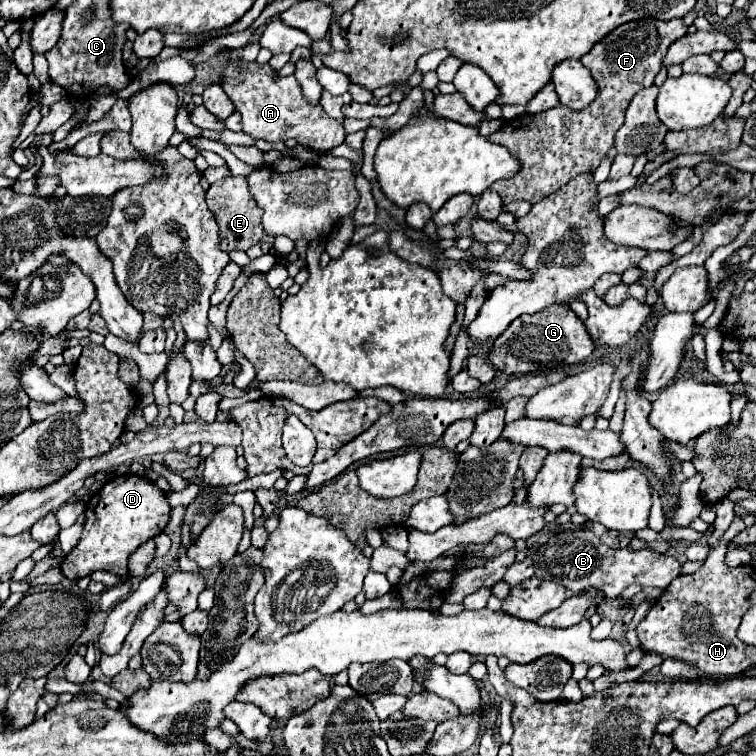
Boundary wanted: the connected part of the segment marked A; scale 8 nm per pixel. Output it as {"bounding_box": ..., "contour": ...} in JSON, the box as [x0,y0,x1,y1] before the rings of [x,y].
{"bounding_box":[221,61,345,151],"contour":[[[231,61],[223,77],[221,85],[243,117],[243,131],[253,139],[283,143],[293,137],[301,145],[317,151],[329,151],[345,141],[343,125],[337,119],[331,119],[321,105],[311,105],[301,97],[295,75],[275,81],[275,71],[269,65],[259,65],[257,61],[247,65],[243,61]]]}

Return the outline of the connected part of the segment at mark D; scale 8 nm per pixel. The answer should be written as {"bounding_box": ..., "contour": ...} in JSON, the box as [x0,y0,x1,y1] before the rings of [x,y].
{"bounding_box":[61,475,171,579],"contour":[[[115,475],[109,479],[85,507],[83,535],[69,555],[61,563],[61,571],[67,579],[81,579],[93,571],[109,571],[119,577],[127,577],[127,559],[147,539],[159,535],[169,521],[171,507],[167,495],[149,479],[139,475]]]}

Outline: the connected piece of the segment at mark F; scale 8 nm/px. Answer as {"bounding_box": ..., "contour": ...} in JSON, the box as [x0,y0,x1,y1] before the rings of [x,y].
{"bounding_box":[487,17,687,205],"contour":[[[643,17],[619,25],[603,41],[595,43],[593,49],[581,57],[581,63],[589,67],[591,77],[599,87],[595,101],[589,103],[585,111],[571,111],[569,107],[563,107],[563,103],[557,103],[553,109],[537,115],[527,113],[517,119],[503,121],[503,127],[491,133],[487,139],[507,147],[509,153],[521,163],[521,169],[507,181],[495,181],[489,189],[499,193],[505,205],[517,199],[537,203],[545,195],[551,195],[561,185],[571,181],[575,175],[593,173],[605,153],[613,147],[613,137],[623,125],[625,109],[631,97],[639,89],[653,85],[669,45],[685,33],[687,27],[681,19],[659,21]]]}

